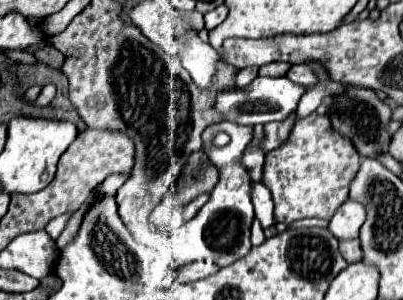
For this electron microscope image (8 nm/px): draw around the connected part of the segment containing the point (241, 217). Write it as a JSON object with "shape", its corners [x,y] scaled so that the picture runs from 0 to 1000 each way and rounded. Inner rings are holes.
{"shape":[[[543,407],[543,413],[514,420],[499,460],[504,460],[504,493],[514,493],[524,540],[543,567],[543,607],[524,633],[524,660],[489,707],[489,720],[444,760],[439,807],[434,807],[434,840],[439,840],[434,860],[444,887],[484,867],[529,867],[538,887],[568,887],[583,867],[603,860],[623,827],[623,807],[618,807],[618,760],[628,740],[628,680],[618,653],[623,593],[593,533],[608,487],[628,460],[628,427],[588,420],[583,407]],[[543,440],[558,440],[573,453],[573,473],[553,493],[538,493],[524,480],[529,453],[538,453]]]}

